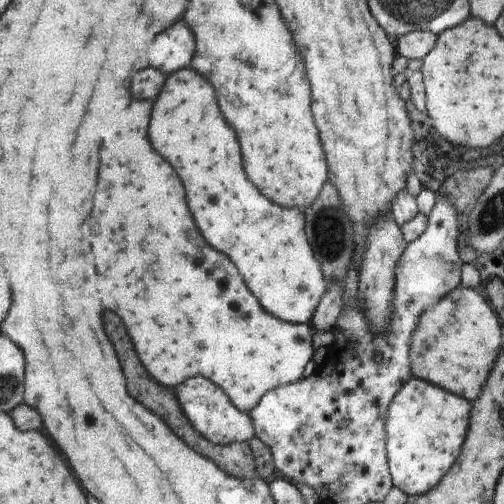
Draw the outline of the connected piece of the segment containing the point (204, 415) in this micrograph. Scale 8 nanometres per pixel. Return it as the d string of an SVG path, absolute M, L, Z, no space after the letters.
M196 376L186 380L176 388L177 396L187 413L189 420L198 432L216 445L230 445L236 442L250 442L255 439L254 418L248 412L235 406L231 397L214 381L204 376Z

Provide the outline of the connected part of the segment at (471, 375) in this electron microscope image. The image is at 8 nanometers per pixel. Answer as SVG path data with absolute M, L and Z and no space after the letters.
M455 288L420 317L410 347L414 378L438 385L471 402L478 399L500 357L500 323L476 290Z

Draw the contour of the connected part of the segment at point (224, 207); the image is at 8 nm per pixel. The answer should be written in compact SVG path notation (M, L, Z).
M193 67L180 70L167 79L166 87L155 104L152 142L156 144L156 150L164 158L168 158L170 164L184 178L184 184L188 188L188 200L192 204L192 212L196 212L196 222L200 224L200 230L204 232L204 236L208 236L208 242L213 248L232 256L232 260L243 273L248 289L255 294L262 308L288 323L311 322L317 311L316 306L319 306L318 302L322 302L322 294L327 291L322 268L314 258L304 232L304 216L298 208L286 210L266 200L248 180L242 144L220 110L216 88Z

